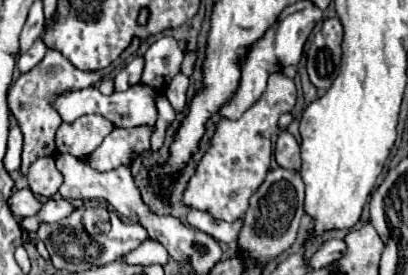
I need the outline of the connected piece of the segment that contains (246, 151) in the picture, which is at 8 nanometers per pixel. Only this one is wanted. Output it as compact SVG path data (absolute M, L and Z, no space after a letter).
M274 73L268 79L264 95L238 119L222 119L216 129L216 137L210 141L210 151L200 161L196 175L190 179L184 193L184 201L192 209L208 211L214 219L236 221L248 209L248 199L262 185L270 169L270 137L278 131L278 119L282 113L292 111L296 103L294 81L284 73Z

